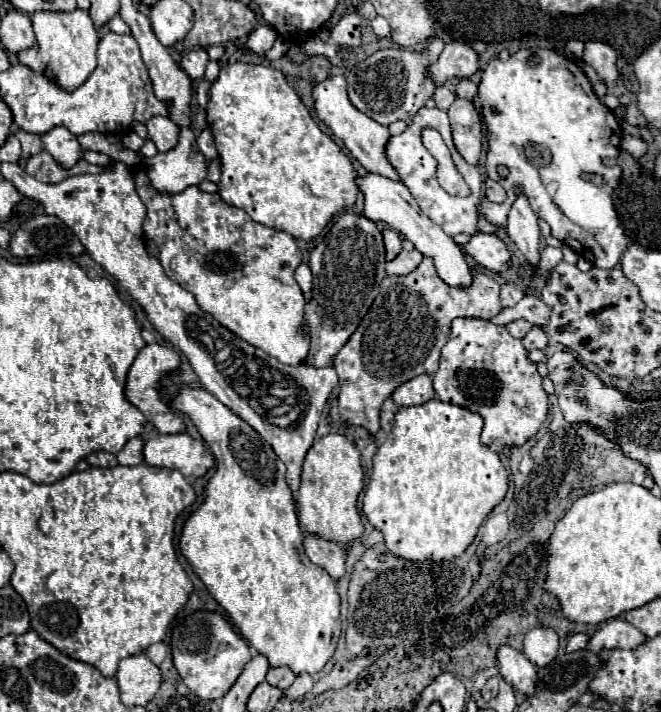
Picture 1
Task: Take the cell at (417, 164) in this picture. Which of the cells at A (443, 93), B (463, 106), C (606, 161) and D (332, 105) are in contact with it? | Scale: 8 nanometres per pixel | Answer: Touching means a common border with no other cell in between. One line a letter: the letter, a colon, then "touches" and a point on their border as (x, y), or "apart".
A: touches (440, 109)
B: touches (453, 142)
C: touches (479, 203)
D: touches (389, 160)

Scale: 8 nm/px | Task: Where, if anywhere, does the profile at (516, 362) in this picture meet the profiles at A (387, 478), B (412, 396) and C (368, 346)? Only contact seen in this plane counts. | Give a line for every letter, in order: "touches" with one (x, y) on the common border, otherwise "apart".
A: touches (471, 411)
B: touches (433, 386)
C: touches (449, 335)

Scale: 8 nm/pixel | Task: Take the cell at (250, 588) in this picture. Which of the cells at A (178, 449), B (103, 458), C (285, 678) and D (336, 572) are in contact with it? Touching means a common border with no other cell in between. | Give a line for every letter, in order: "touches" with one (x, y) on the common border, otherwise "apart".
A: touches (211, 452)
B: apart
C: touches (287, 667)
D: touches (315, 563)

